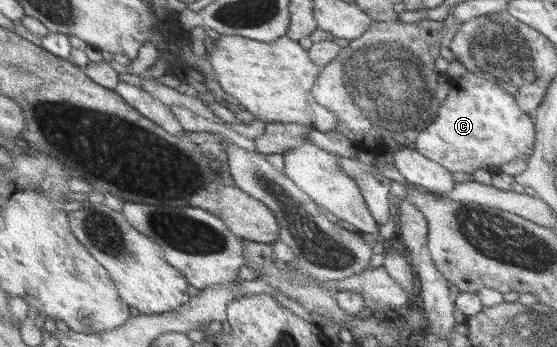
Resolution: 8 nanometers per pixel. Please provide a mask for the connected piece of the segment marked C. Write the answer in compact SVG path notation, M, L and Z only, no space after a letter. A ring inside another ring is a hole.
M467 71L460 77L449 78L450 91L447 97L442 100L437 119L425 131L418 134L417 141L412 145L415 150L421 152L429 159L442 164L453 173L475 173L481 168L490 172L498 172L501 165L511 163L522 155L528 158L534 152L536 142L536 129L532 114L523 111L519 107L518 99L504 90L499 84L484 78L482 73Z

